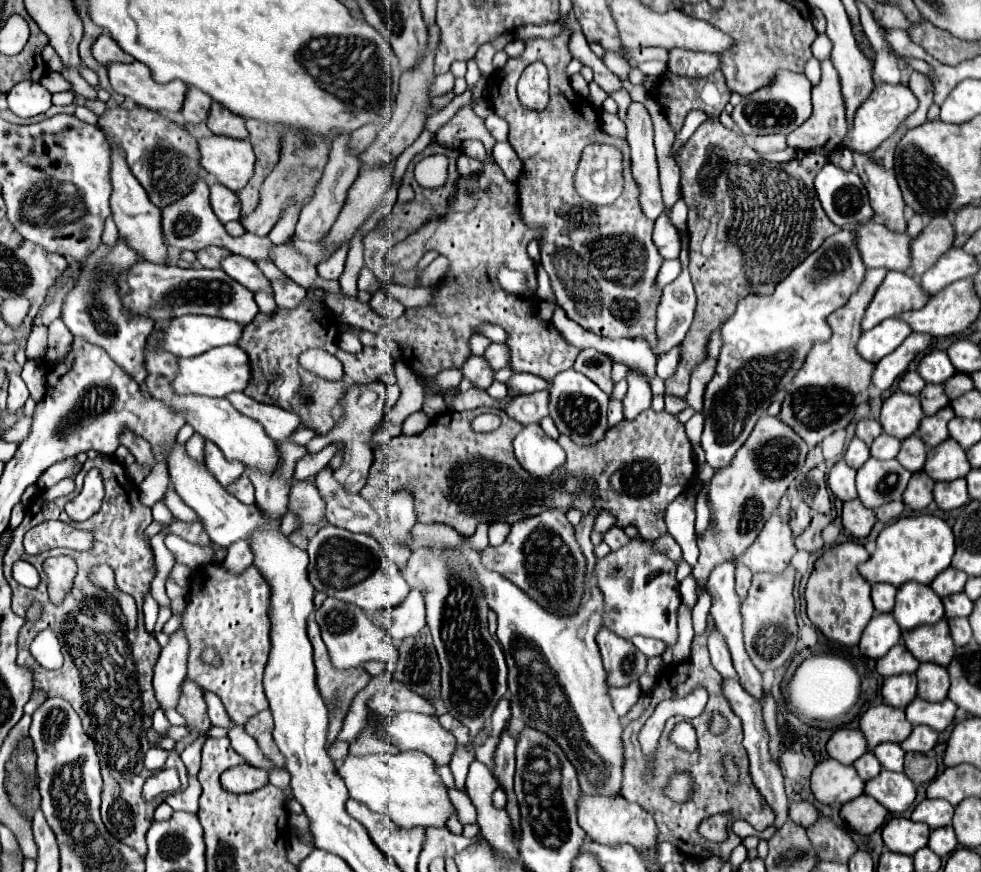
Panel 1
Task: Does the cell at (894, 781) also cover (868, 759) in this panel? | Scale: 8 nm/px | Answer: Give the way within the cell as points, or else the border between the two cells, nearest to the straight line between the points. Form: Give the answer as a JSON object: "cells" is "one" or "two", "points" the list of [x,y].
{"cells":"two","points":[[865,783],[872,780],[872,778],[875,778],[883,769]]}

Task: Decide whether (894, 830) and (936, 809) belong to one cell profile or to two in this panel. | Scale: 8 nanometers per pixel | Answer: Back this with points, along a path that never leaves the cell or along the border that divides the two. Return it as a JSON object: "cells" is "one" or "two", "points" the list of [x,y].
{"cells":"two","points":[[911,819],[914,822],[927,824],[931,828],[931,830]]}

